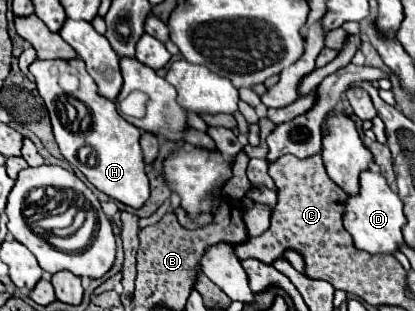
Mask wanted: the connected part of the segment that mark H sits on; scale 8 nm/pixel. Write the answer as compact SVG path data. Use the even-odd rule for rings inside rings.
M79 57L75 59L37 59L29 65L29 71L35 77L39 95L45 101L45 107L51 117L53 125L53 135L57 139L61 155L75 167L79 169L99 191L107 193L111 199L121 201L133 209L139 209L147 197L149 197L149 179L145 175L145 163L139 147L139 137L141 129L125 121L117 109L115 103L103 95L99 95L99 89L95 81L89 77L85 71L85 65ZM63 75L73 75L77 77L79 85L75 91L65 93L61 87L61 77ZM81 147L91 147L95 153L95 161L81 161L79 159L79 149Z

